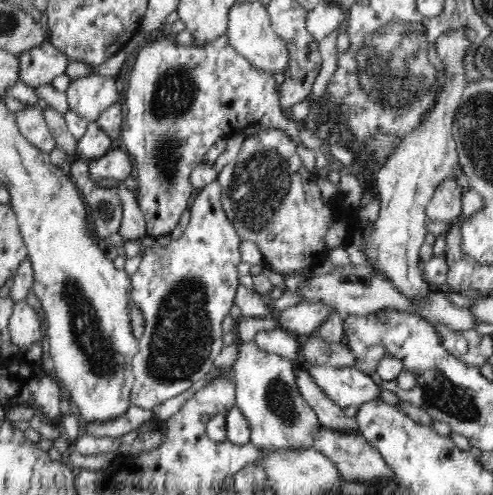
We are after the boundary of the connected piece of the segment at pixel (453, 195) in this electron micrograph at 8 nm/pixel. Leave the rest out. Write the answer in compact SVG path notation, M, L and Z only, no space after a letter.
M455 179L442 181L427 206L426 223L444 221L450 225L454 218L462 214L463 192Z

